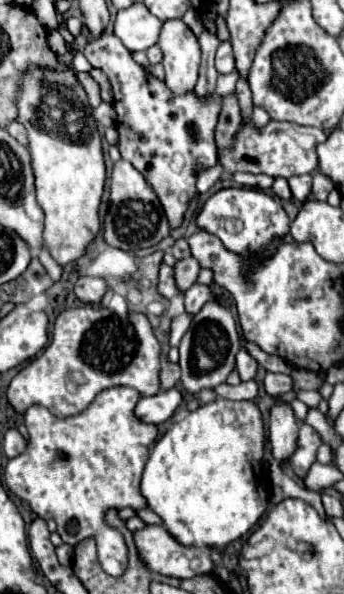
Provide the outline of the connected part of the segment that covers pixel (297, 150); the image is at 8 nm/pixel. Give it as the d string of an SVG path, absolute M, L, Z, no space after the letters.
M227 94L221 98L221 114L215 128L215 142L219 164L227 174L249 172L249 174L269 174L273 178L291 178L297 174L311 174L317 170L317 144L325 142L327 134L319 128L299 126L291 122L271 120L263 128L257 128L251 120L243 122L237 94Z

